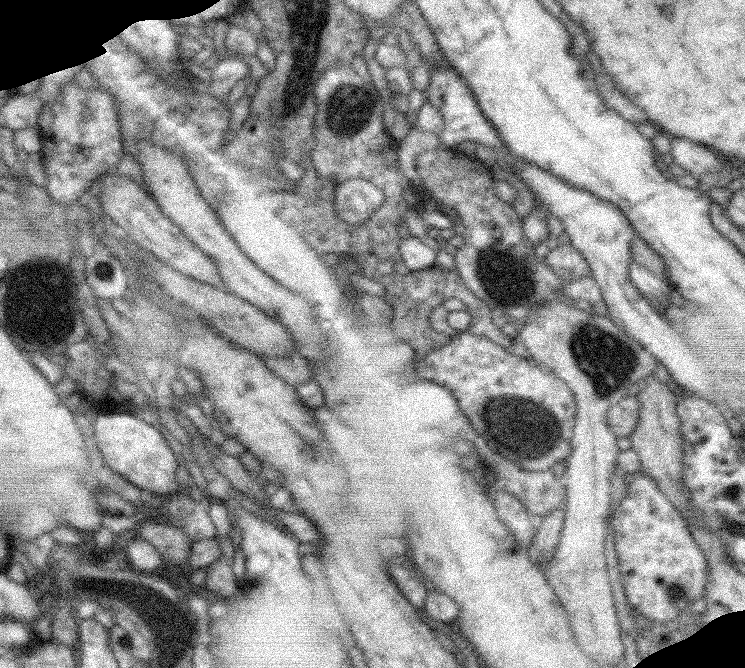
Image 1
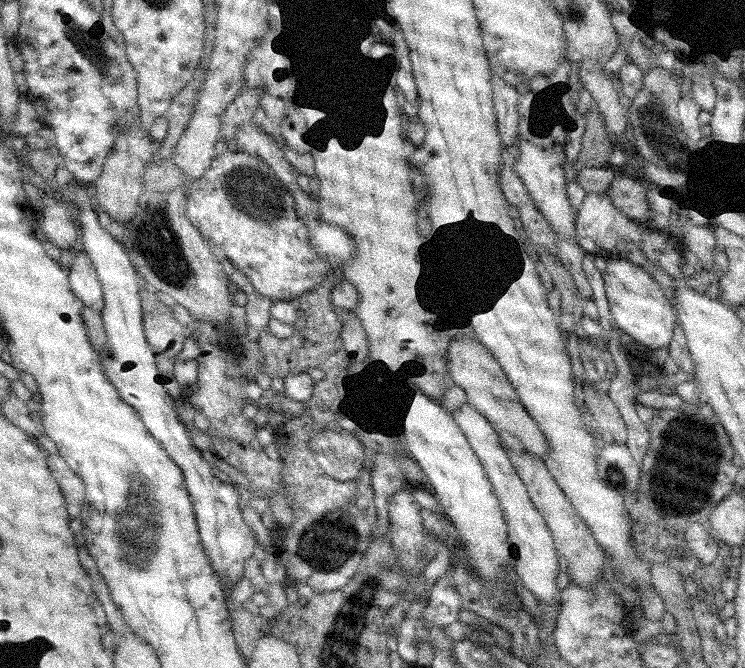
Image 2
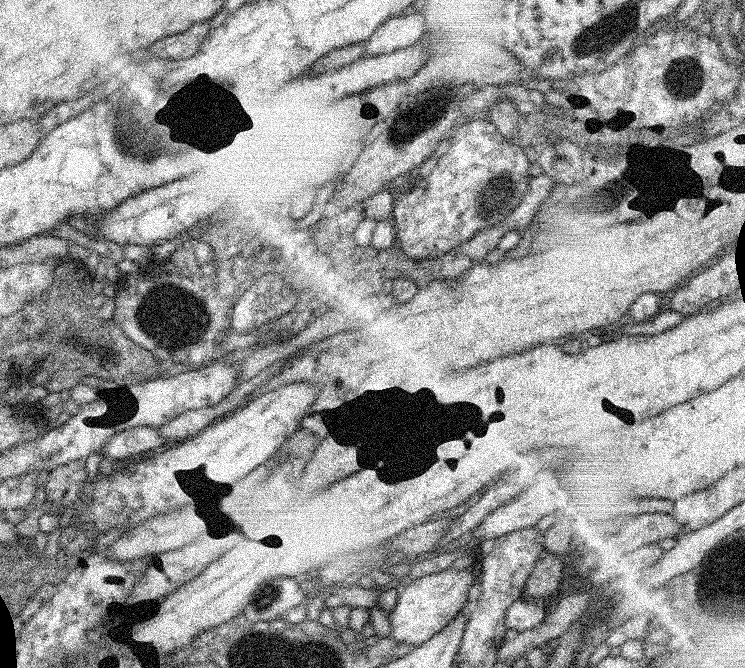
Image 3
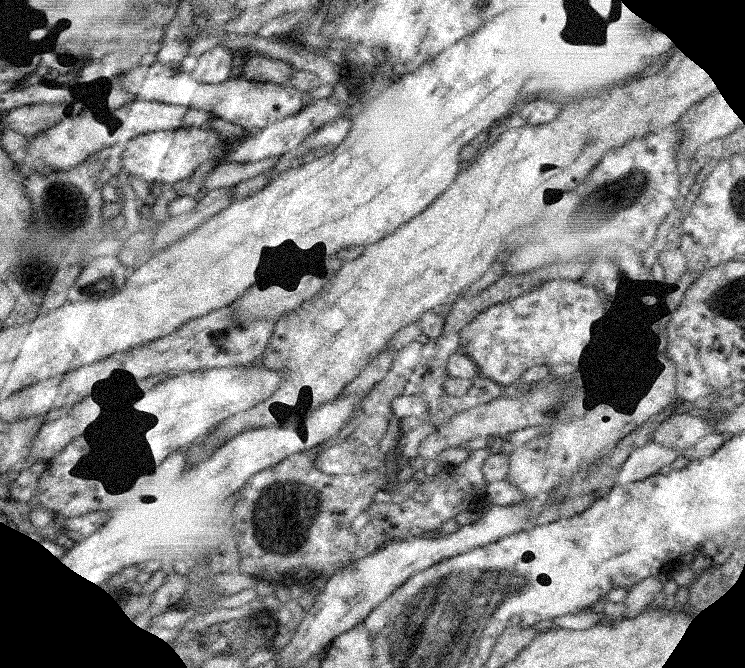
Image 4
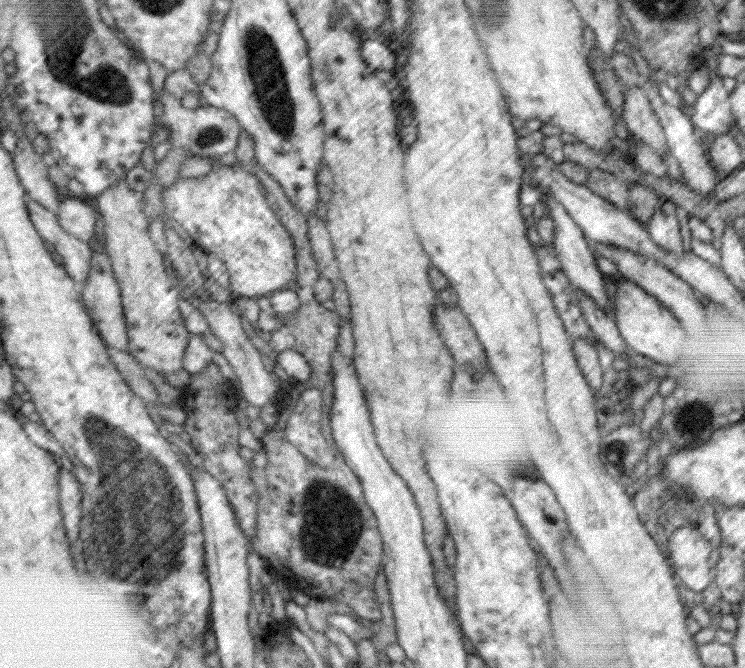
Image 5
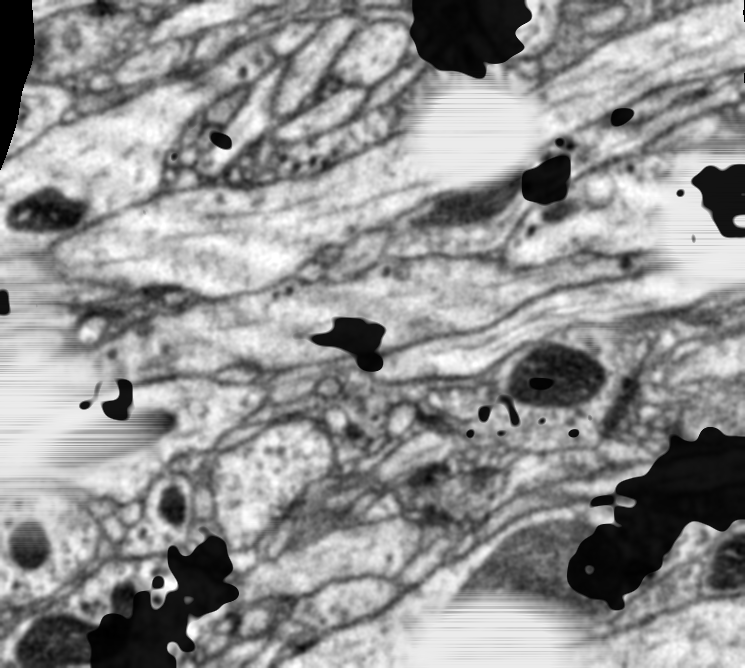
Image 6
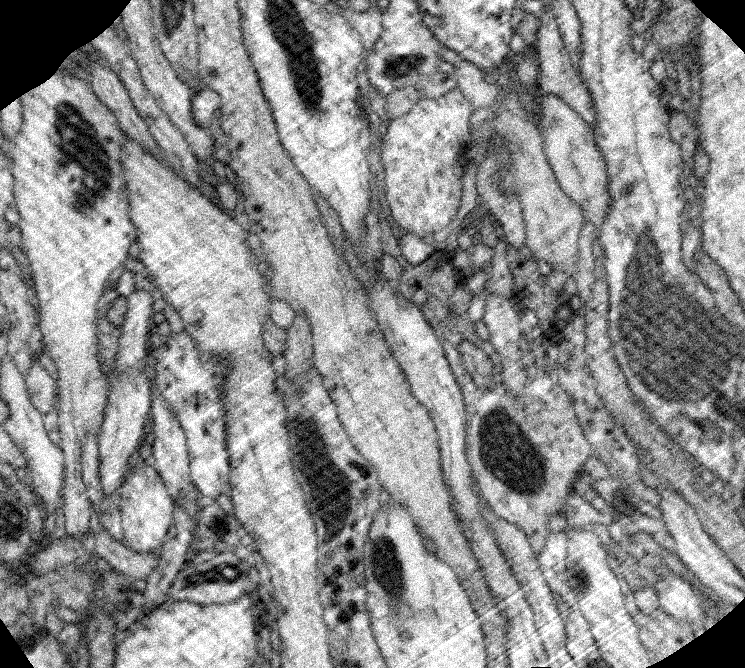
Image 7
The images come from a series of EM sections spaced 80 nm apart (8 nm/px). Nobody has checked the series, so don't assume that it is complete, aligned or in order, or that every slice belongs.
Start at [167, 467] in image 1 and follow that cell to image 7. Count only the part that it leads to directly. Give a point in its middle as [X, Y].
[146, 506]

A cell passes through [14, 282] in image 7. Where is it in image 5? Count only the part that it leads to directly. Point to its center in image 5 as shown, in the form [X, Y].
[640, 119]

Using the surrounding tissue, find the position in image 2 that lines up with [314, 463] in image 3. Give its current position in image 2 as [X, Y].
[488, 411]

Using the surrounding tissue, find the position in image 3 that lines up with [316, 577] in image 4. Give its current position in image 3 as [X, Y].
[144, 257]

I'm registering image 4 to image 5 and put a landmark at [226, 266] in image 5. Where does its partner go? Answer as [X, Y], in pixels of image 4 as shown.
[529, 371]

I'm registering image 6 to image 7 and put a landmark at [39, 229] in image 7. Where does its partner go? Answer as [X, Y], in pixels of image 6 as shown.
[90, 129]

